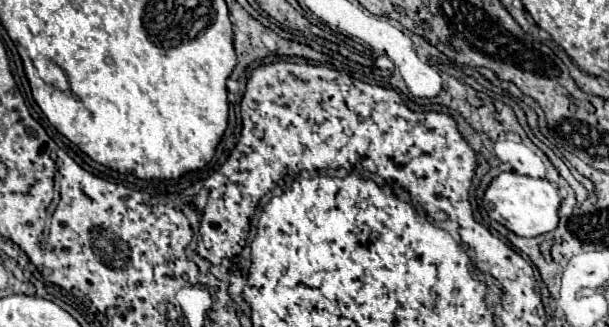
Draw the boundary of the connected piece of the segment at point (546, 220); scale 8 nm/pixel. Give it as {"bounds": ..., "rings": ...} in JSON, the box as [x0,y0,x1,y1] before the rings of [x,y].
{"bounds":[484,172,560,236],"rings":[[[502,172],[498,178],[492,180],[484,194],[484,208],[496,222],[504,224],[518,236],[540,236],[552,232],[558,226],[558,208],[560,208],[560,194],[558,190],[542,178],[530,178],[516,172]]]}

